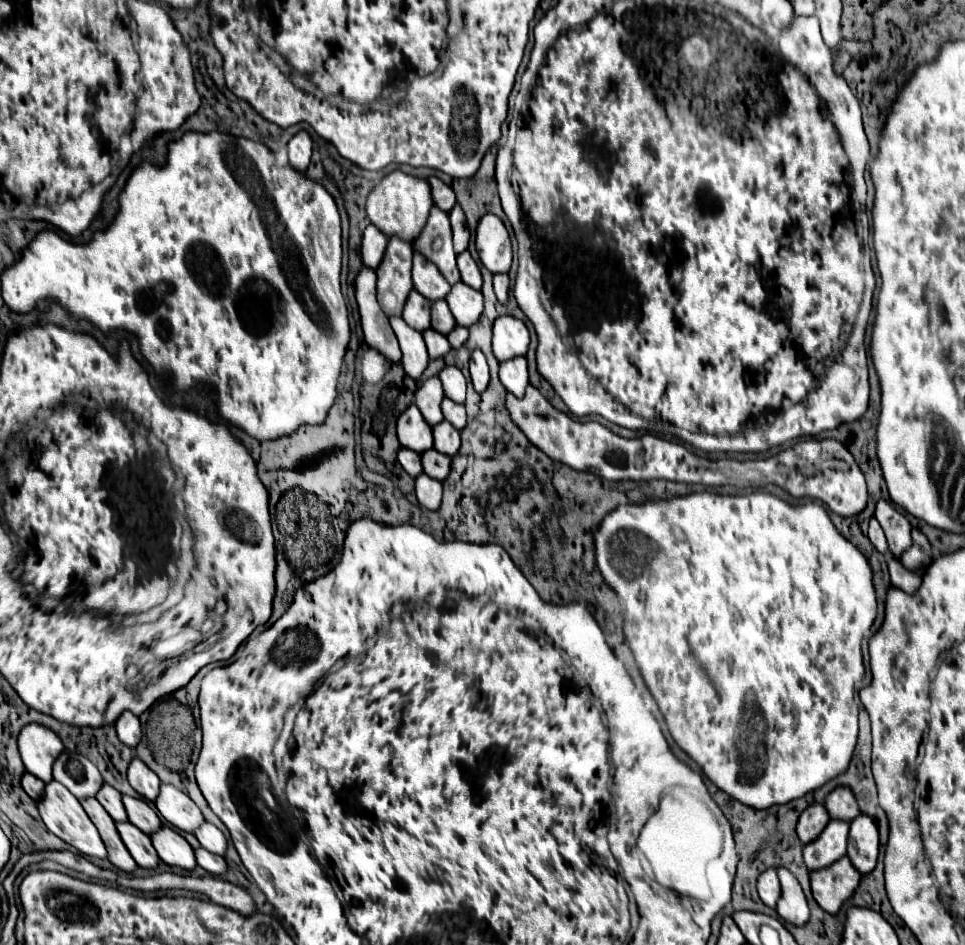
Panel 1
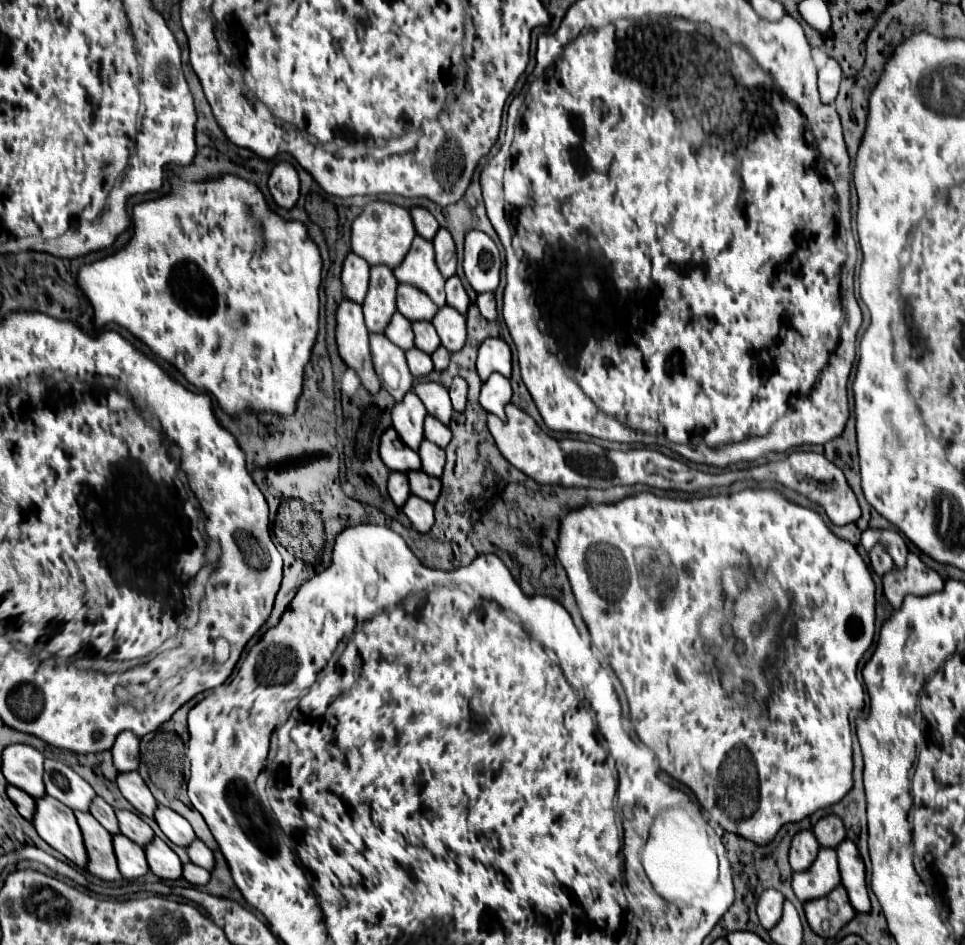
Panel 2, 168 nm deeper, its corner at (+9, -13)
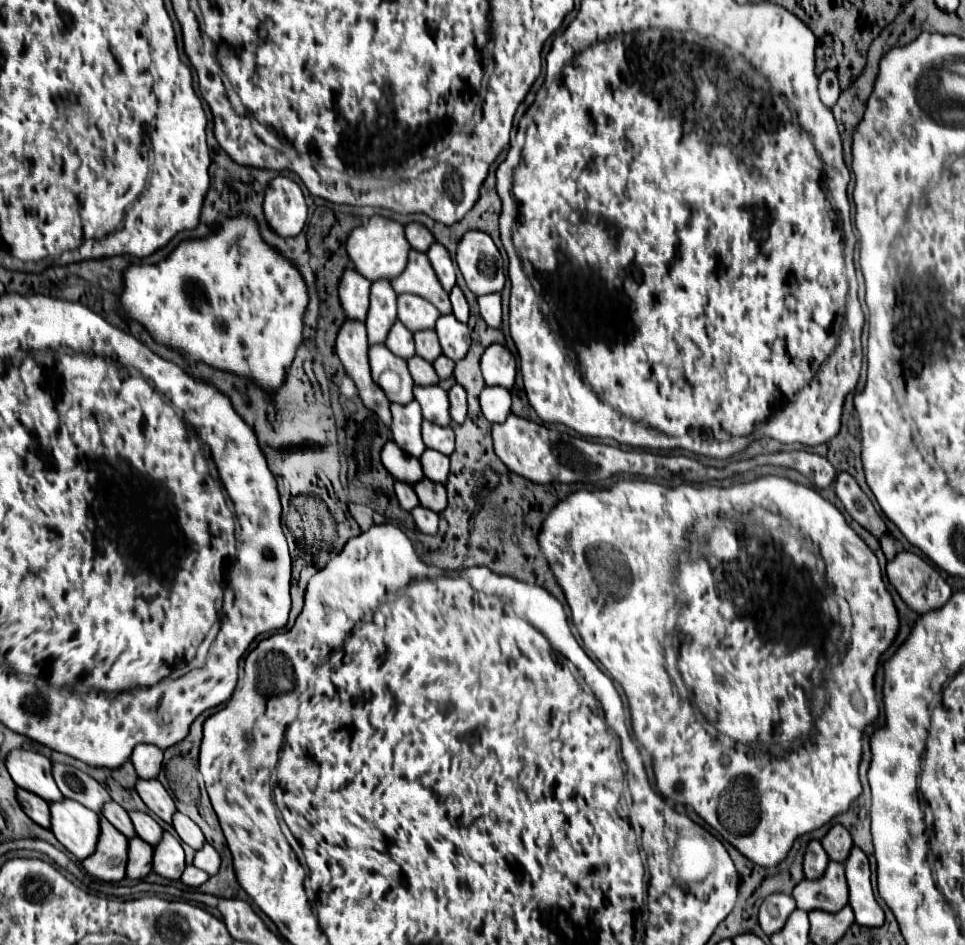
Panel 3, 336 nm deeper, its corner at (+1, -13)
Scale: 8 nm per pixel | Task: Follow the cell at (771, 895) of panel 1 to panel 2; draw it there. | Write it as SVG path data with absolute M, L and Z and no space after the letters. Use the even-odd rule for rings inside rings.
M766 889L760 895L756 911L758 911L760 923L764 929L772 929L778 923L780 915L782 915L782 901L784 901L784 895L776 889Z

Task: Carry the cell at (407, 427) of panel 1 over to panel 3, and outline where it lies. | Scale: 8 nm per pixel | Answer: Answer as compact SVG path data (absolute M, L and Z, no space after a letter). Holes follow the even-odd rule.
M388 441L382 449L382 463L398 481L408 481L408 485L418 483L424 473L420 469L420 461L416 457L408 457L400 447L394 445L394 441Z

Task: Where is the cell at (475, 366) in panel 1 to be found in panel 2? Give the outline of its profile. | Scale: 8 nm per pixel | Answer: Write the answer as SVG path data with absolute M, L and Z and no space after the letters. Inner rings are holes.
M454 377L454 383L450 387L450 399L452 399L452 407L456 411L464 411L466 395L468 395L468 383L462 377Z

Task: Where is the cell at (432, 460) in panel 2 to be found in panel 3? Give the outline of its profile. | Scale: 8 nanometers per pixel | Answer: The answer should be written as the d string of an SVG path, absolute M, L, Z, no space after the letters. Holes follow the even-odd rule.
M426 449L420 457L420 463L422 463L424 477L428 477L430 481L436 481L436 483L446 483L448 473L450 473L448 457L444 457L442 453L438 453L434 449Z

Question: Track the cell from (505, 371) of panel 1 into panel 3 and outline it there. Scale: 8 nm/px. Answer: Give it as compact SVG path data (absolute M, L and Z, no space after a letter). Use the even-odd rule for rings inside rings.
M486 387L480 393L480 407L482 407L482 415L490 421L490 423L504 423L506 417L510 415L510 391L502 389L502 387Z

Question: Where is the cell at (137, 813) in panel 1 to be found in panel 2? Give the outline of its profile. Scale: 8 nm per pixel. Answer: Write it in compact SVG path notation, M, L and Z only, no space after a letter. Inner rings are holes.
M116 811L116 817L118 817L118 823L120 823L120 833L126 835L128 839L132 839L136 845L146 847L152 841L154 831L136 813L132 813L132 811Z

